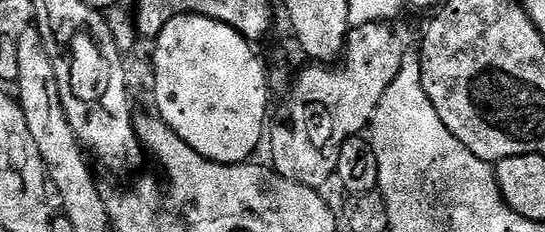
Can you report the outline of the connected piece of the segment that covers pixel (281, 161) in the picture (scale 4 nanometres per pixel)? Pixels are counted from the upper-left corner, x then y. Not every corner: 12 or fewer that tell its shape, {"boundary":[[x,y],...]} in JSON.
{"boundary":[[351,27],[346,68],[299,74],[268,132],[279,176],[319,190],[415,47]]}

